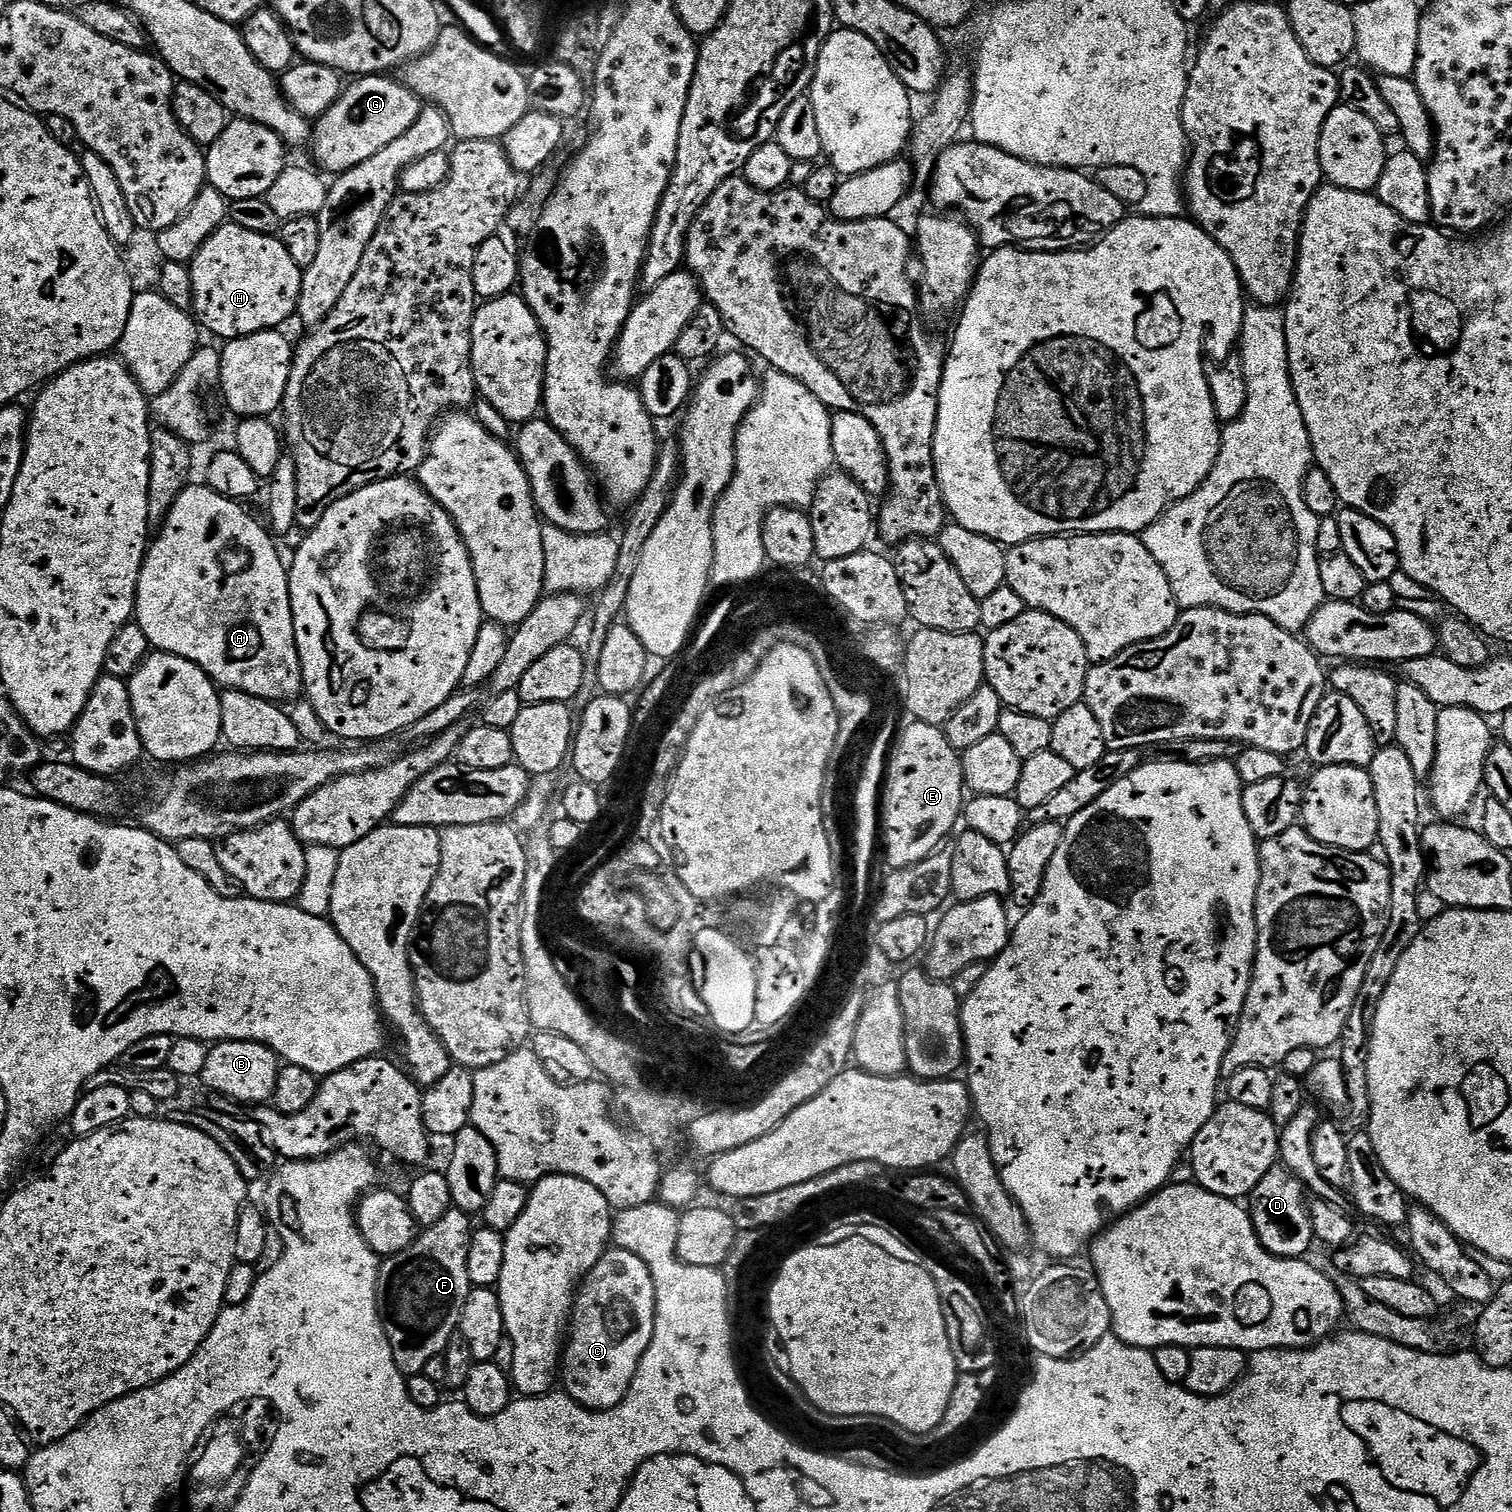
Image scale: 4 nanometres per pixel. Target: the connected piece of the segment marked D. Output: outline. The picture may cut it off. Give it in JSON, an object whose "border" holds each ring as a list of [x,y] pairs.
{"border":[[[1277,1164],[1254,1186],[1251,1196],[1247,1197],[1248,1215],[1262,1242],[1262,1246],[1275,1257],[1284,1259],[1303,1259],[1315,1236],[1308,1212],[1308,1196],[1303,1183],[1288,1168]]]}

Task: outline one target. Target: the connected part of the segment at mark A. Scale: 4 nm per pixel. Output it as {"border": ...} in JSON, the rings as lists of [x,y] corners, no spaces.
{"border":[[[189,486],[182,494],[178,494],[167,518],[164,519],[163,524],[159,525],[157,532],[160,533],[157,536],[155,533],[154,539],[149,543],[148,552],[144,555],[144,565],[138,578],[134,620],[140,625],[142,634],[146,634],[149,645],[155,651],[169,652],[194,662],[207,676],[211,676],[221,689],[254,694],[263,700],[285,702],[284,700],[294,699],[296,695],[299,697],[304,686],[300,655],[294,638],[294,618],[288,593],[288,568],[286,560],[280,557],[280,552],[276,549],[275,542],[277,543],[277,541],[274,539],[273,533],[265,525],[264,529],[244,508],[247,507],[243,503],[226,498],[207,486],[201,486],[201,488]]]}

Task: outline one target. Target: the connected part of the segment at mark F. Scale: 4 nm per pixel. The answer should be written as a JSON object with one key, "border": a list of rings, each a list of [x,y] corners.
{"border":[[[453,1206],[442,1222],[423,1229],[406,1250],[380,1265],[376,1283],[380,1321],[394,1350],[394,1362],[405,1377],[421,1375],[426,1362],[443,1356],[450,1338],[460,1330],[462,1306],[474,1287],[468,1269],[472,1220],[469,1213]]]}

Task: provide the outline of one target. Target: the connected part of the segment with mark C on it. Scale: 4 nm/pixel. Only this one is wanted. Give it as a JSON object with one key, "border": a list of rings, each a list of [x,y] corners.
{"border":[[[613,1247],[605,1252],[588,1271],[574,1296],[570,1317],[570,1335],[562,1352],[563,1391],[584,1408],[611,1410],[617,1408],[628,1395],[636,1377],[640,1359],[652,1341],[656,1321],[656,1291],[650,1270],[638,1254],[624,1248]]]}

